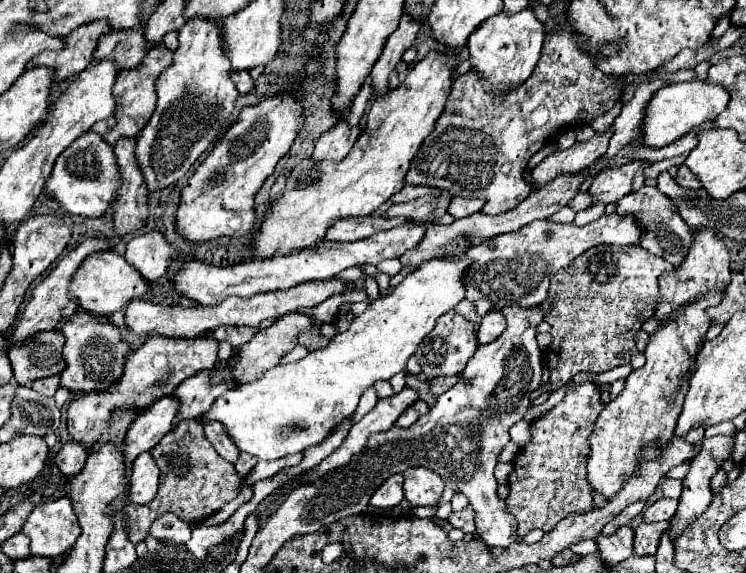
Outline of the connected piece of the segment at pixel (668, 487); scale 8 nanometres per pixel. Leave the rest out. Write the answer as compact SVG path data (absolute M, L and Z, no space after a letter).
M665 479L661 489L663 489L663 497L669 497L669 499L677 497L679 499L681 491L683 491L683 481L679 481L679 479Z

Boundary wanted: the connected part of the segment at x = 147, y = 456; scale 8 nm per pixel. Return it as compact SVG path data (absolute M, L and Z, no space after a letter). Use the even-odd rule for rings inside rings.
M143 453L133 463L129 503L135 503L135 505L151 503L157 495L157 487L159 487L159 469L151 453Z

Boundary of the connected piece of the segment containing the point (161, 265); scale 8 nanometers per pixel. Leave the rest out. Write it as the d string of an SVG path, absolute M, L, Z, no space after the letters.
M151 231L147 235L137 235L127 243L125 259L131 267L141 271L145 281L157 281L175 261L175 253L159 231Z

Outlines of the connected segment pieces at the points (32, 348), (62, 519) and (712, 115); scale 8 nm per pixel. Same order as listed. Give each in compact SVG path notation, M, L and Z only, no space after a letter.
M45 331L37 335L37 339L29 339L29 343L23 343L21 347L9 347L7 357L13 365L15 381L21 385L63 373L63 345L65 337L61 331Z
M61 497L35 505L23 525L23 533L31 539L31 555L59 557L69 553L81 535L71 499Z
M685 81L661 87L645 107L643 115L643 137L641 143L649 147L665 147L677 141L685 131L699 127L705 121L715 121L721 111L725 111L729 103L729 93L725 87L707 83L707 81Z

